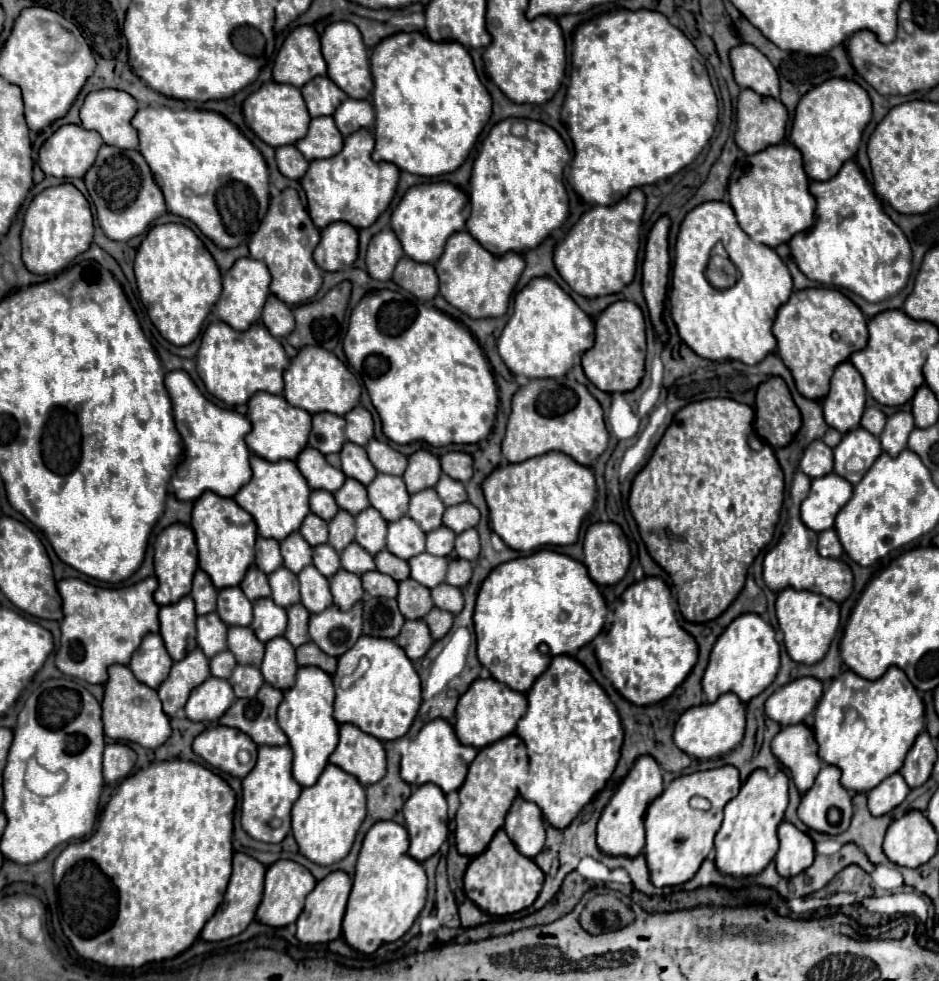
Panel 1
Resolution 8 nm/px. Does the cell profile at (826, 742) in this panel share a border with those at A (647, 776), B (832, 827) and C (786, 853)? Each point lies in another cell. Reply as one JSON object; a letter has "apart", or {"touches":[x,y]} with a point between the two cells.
{"A":"apart","B":{"touches":[840,776]},"C":"apart"}

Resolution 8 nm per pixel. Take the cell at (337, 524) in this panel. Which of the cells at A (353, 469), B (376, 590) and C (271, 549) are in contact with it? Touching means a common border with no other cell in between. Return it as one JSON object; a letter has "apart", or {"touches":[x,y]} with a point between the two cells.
{"A":"apart","B":"apart","C":"apart"}

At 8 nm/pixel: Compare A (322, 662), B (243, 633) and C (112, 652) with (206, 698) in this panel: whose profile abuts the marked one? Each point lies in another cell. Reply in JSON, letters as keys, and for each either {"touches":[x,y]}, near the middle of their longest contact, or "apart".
{"A":"apart","B":"apart","C":"apart"}

